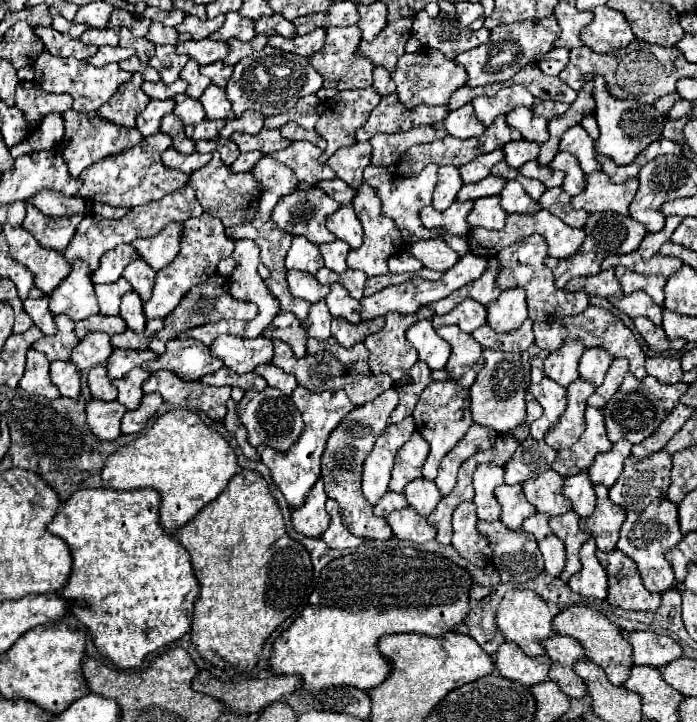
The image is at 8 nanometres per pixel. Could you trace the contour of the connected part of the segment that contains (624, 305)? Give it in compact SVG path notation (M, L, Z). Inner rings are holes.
M634 291L622 297L608 297L608 301L632 319L644 315L652 319L656 325L662 325L662 307L656 305L644 291Z

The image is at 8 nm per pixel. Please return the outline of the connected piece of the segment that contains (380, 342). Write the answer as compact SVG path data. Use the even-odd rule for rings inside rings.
M422 307L410 315L388 313L386 325L364 341L370 351L370 371L374 374L388 373L394 381L398 381L404 371L416 363L416 349L406 341L406 329L420 319L430 319L432 315L434 311L430 307Z

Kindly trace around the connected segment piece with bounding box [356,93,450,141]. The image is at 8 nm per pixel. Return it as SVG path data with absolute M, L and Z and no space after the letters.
M396 93L384 95L382 101L374 107L368 121L356 131L356 141L370 141L370 137L374 137L376 133L402 133L420 125L434 125L438 121L444 121L448 113L450 113L448 105L442 107L420 105L408 109L398 101Z

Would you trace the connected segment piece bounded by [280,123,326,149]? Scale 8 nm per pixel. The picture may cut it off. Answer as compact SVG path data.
M286 123L282 129L282 135L286 137L286 139L290 139L290 141L310 141L310 143L314 143L316 147L320 147L320 149L324 149L326 147L326 141L312 129L304 129L304 127L300 127L298 123Z

